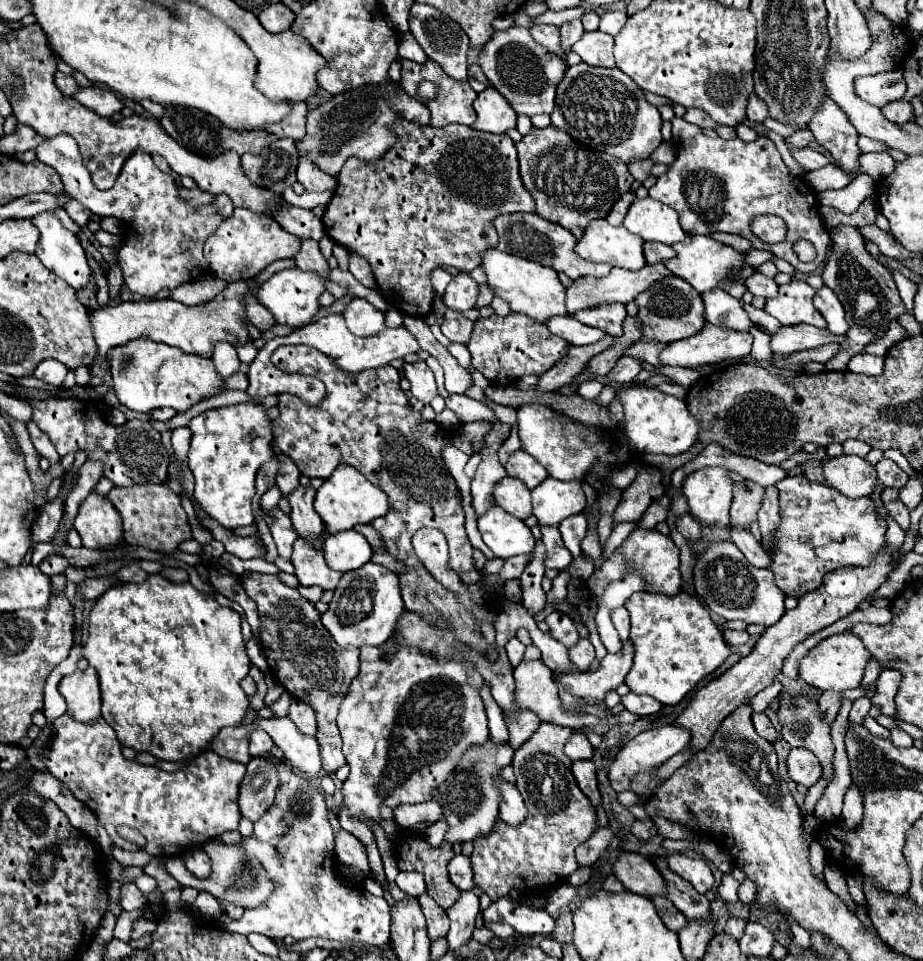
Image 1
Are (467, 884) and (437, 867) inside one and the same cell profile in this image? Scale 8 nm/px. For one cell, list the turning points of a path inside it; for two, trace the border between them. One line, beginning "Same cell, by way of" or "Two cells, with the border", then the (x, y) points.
Two cells, with the border (454, 855), (448, 863), (447, 869), (451, 882), (461, 891)

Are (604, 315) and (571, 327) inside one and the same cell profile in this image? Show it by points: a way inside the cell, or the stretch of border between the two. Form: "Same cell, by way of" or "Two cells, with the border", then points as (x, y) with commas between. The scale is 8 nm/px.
Two cells, with the border (574, 315), (574, 317), (577, 318), (579, 322), (582, 322), (587, 326), (592, 326), (593, 328), (599, 328), (599, 330), (606, 332), (607, 336)

